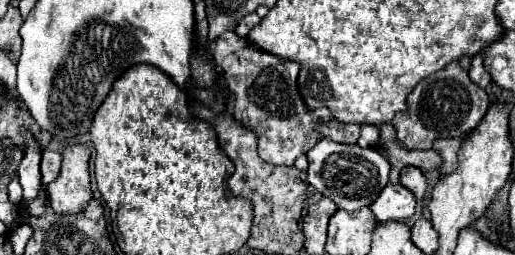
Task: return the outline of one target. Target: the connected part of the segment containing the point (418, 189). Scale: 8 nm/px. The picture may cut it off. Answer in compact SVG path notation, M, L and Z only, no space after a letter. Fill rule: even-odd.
M405 166L405 168L401 170L399 180L401 180L401 184L403 184L407 190L413 192L413 196L415 196L417 200L423 198L425 190L427 190L427 182L425 182L425 176L421 174L421 170L417 170L415 166Z

